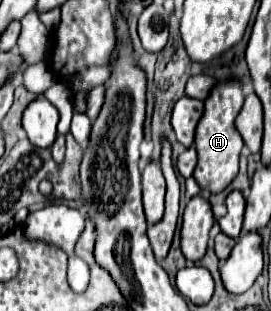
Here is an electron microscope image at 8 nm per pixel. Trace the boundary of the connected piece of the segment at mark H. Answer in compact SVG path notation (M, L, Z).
M239 79L215 83L211 89L211 95L205 99L205 111L195 133L199 163L193 175L201 185L201 189L209 193L223 191L239 171L239 153L243 147L243 139L235 129L235 117L241 111L241 105L243 105L243 83Z

